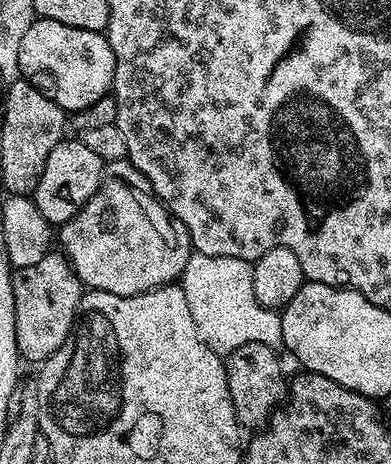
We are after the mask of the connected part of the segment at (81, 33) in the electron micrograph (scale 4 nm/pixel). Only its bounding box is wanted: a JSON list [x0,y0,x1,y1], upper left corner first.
[18,17,115,112]

